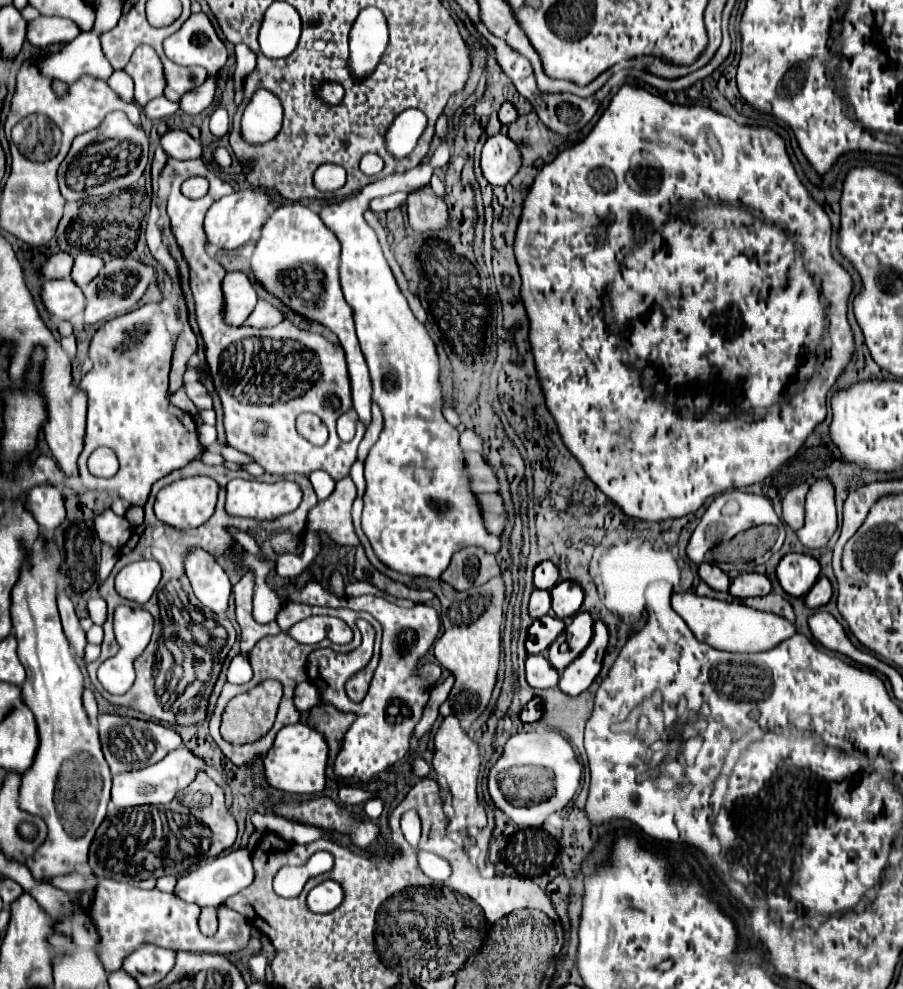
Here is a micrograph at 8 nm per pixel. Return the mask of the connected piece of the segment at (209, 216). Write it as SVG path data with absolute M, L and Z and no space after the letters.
M254 188L238 190L230 196L220 198L218 202L214 202L210 206L210 210L206 212L206 220L204 220L204 230L208 236L208 246L206 246L208 254L214 256L220 251L220 247L216 244L222 244L222 248L226 248L226 250L234 250L238 246L244 246L246 242L250 242L252 234L256 230L260 230L264 226L264 222L270 218L270 212L268 212L270 206L272 206L272 196L266 190L254 190Z

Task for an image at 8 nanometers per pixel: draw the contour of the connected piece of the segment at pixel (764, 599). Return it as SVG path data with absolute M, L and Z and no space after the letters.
M766 594L766 596L758 596L758 598L746 598L744 600L746 606L750 608L756 608L756 610L764 610L764 612L772 612L772 614L778 614L790 622L794 622L794 610L790 606L790 602L780 596L780 594Z

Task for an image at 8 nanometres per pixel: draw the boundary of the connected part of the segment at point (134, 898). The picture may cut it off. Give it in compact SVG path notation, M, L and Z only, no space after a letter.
M102 880L96 886L96 898L92 904L92 922L100 934L100 962L106 972L114 972L122 966L124 956L136 950L140 944L150 942L170 950L186 952L212 952L212 954L232 954L242 950L250 940L250 924L234 910L218 910L218 932L214 936L204 936L198 928L200 906L188 904L176 894L166 894L160 890L134 888L130 880Z

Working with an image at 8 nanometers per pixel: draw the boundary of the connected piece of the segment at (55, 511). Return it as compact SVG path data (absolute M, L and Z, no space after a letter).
M34 486L28 490L26 508L34 514L40 528L54 532L66 518L64 496L56 486Z

